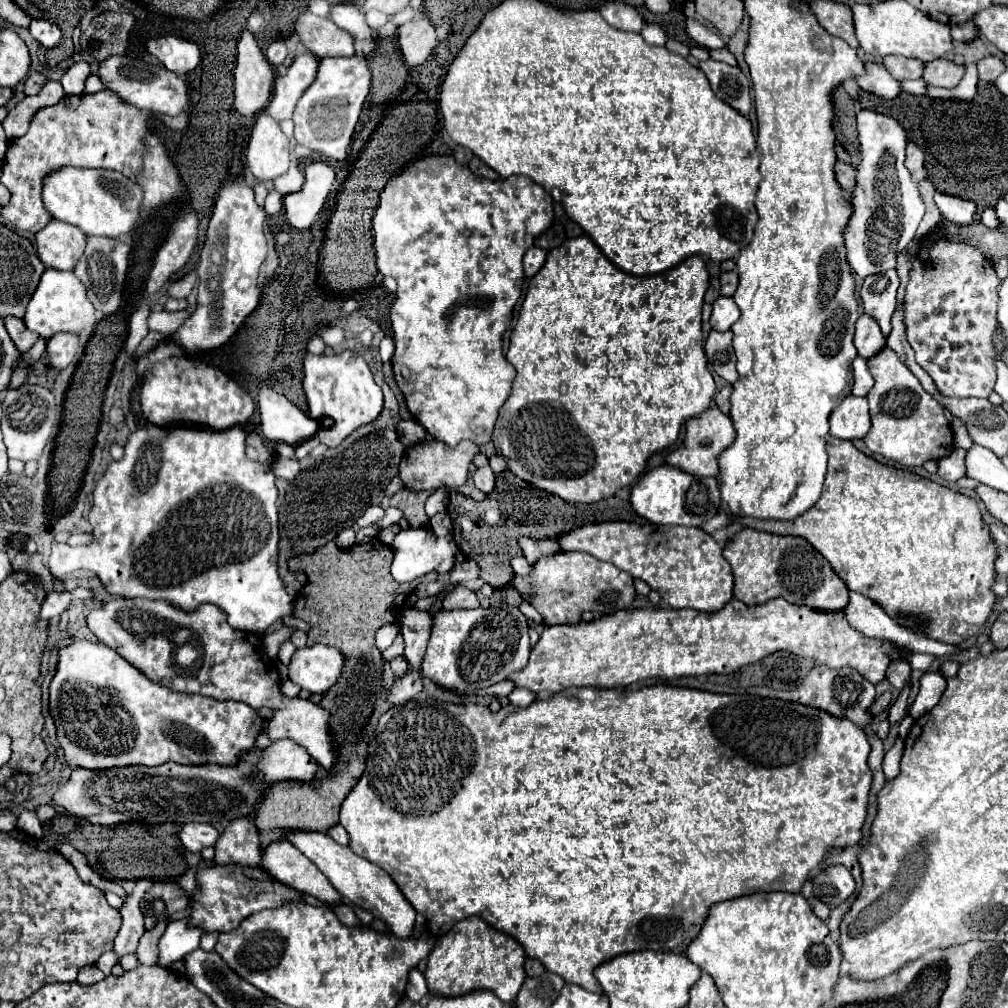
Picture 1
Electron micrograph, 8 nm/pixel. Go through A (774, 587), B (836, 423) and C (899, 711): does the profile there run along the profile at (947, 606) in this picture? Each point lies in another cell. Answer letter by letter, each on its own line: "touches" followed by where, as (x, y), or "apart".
A: touches (809, 544)
B: touches (839, 437)
C: apart

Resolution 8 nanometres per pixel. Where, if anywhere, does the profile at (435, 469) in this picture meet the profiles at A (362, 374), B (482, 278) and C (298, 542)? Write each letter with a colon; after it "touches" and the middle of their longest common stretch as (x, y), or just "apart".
A: apart
B: touches (456, 444)
C: touches (400, 462)

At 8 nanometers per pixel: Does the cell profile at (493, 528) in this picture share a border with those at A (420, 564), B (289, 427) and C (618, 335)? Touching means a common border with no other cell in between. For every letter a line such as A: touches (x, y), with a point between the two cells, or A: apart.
A: touches (455, 541)
B: apart
C: touches (554, 494)

